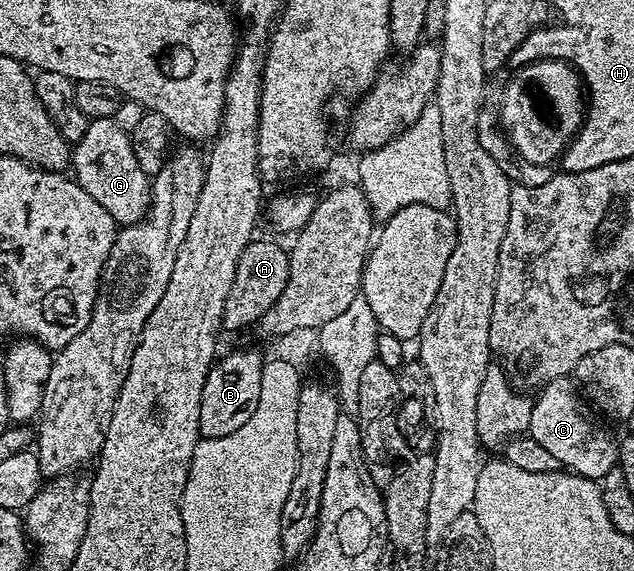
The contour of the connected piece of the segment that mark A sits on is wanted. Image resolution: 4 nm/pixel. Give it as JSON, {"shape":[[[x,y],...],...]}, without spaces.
{"shape":[[[251,239],[250,245],[240,254],[236,278],[232,278],[232,290],[228,290],[228,298],[224,298],[222,327],[227,333],[250,328],[253,324],[255,327],[264,318],[264,314],[276,306],[276,298],[280,298],[280,294],[284,294],[284,286],[288,286],[289,251],[270,240],[258,239]]]}

